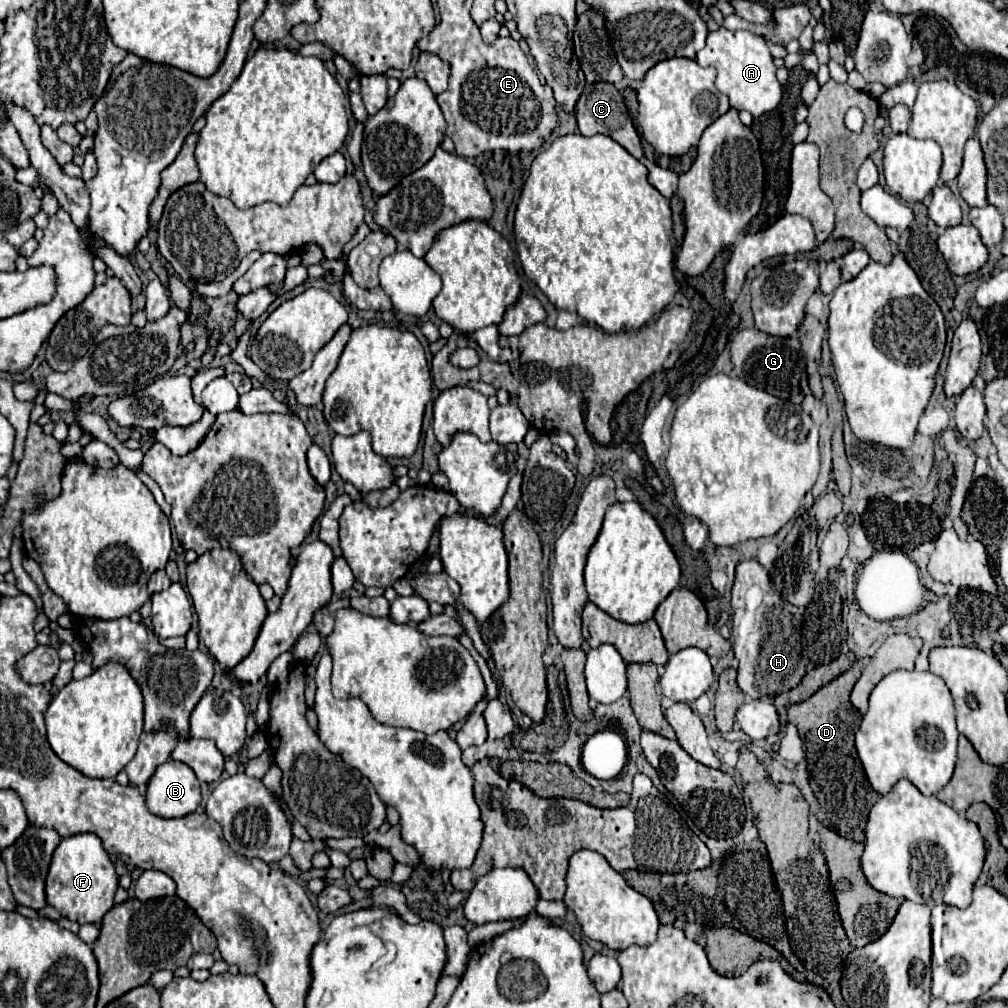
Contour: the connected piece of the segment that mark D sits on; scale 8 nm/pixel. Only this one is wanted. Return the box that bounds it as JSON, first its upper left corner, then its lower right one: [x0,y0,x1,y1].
[787,662,879,842]

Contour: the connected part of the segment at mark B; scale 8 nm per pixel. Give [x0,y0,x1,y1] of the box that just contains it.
[147,760,201,818]

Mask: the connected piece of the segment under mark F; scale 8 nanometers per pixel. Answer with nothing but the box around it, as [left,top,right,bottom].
[45,834,119,924]

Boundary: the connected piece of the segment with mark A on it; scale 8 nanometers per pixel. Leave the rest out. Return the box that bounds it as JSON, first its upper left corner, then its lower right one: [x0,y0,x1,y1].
[697,28,783,118]

